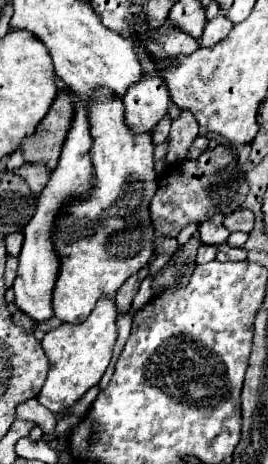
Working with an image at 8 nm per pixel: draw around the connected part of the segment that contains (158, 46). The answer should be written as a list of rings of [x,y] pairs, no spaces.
[[[168,20],[156,30],[158,32],[152,36],[152,40],[146,42],[148,52],[156,60],[170,60],[170,58],[176,58],[180,54],[188,56],[188,54],[192,54],[192,52],[196,52],[200,48],[196,38],[192,38],[190,34],[186,34],[178,26],[170,24]]]

